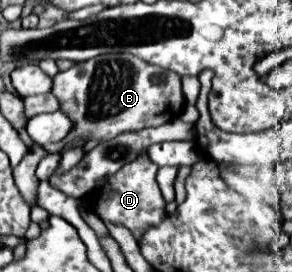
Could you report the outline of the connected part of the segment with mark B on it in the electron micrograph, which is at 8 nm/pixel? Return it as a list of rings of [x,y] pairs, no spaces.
[[[103,54],[77,62],[73,68],[59,72],[53,78],[51,92],[59,98],[61,110],[75,122],[67,140],[53,144],[57,146],[55,152],[63,152],[71,140],[77,140],[77,136],[83,140],[111,140],[123,132],[161,126],[167,120],[177,118],[185,104],[181,78],[175,72],[149,64],[133,54]]]

